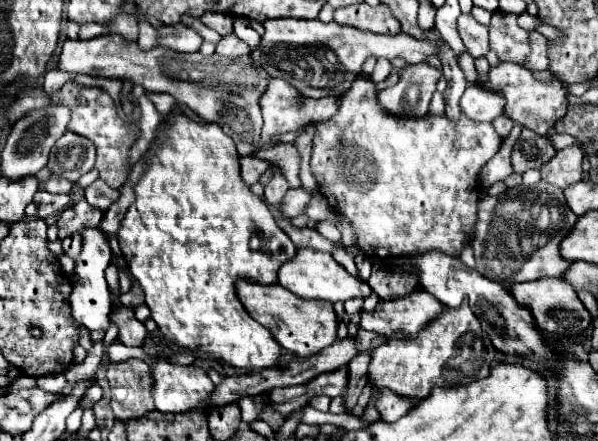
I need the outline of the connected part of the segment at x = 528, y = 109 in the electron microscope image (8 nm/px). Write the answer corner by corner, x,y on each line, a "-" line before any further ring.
499,63
497,67
493,67
487,75
487,81
483,83
485,89
489,91
497,91
507,99
505,105
505,115
509,119
513,119
515,123
533,129
537,135
547,135
555,121
559,117
565,115
567,109
567,95
569,91
565,89
565,85
557,79
551,81
539,81
533,77
533,73
529,69
525,69
523,65
513,65
513,63

